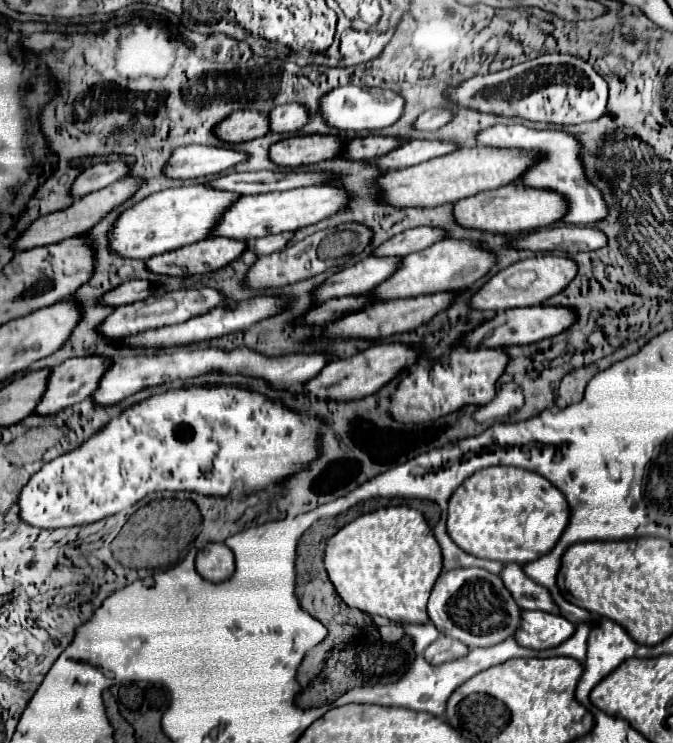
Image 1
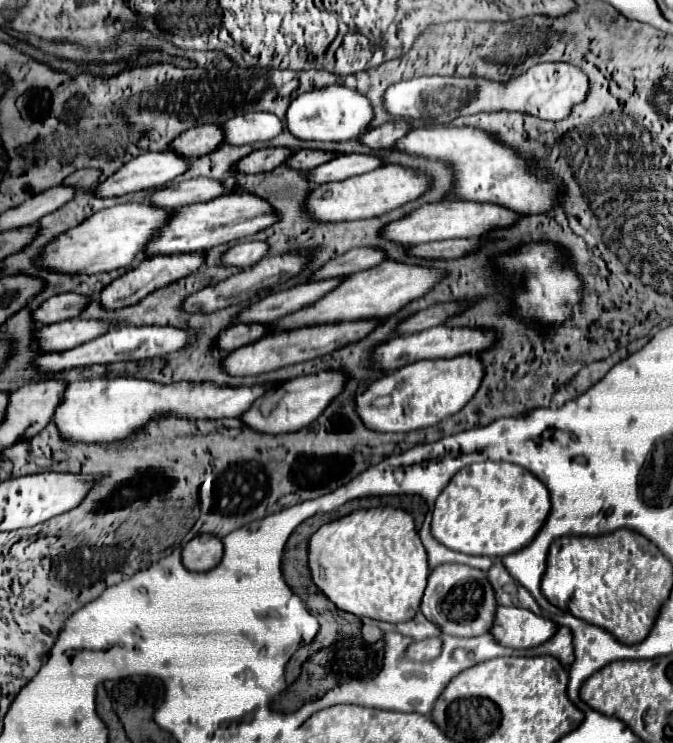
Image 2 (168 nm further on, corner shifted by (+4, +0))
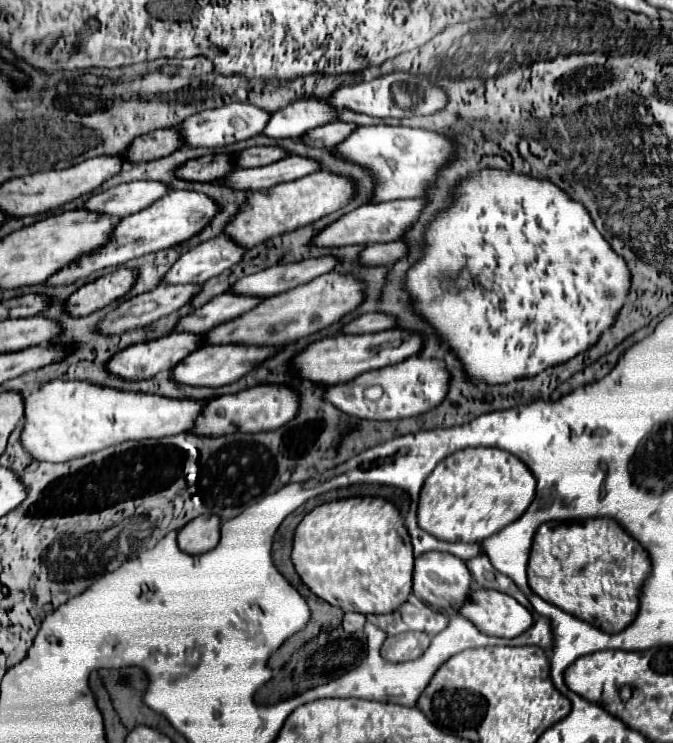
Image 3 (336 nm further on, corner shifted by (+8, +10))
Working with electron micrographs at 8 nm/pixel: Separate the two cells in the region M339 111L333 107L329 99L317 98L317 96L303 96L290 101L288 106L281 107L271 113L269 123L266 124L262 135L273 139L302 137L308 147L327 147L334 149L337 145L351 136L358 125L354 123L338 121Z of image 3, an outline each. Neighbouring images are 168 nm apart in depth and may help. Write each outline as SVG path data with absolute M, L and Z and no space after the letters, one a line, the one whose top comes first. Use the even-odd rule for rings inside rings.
M303 96L290 101L288 106L271 113L262 135L273 139L302 137L314 128L337 122L339 111L329 99Z
M331 122L326 126L314 128L302 136L302 139L308 144L308 147L327 147L334 149L337 145L345 141L346 137L351 136L358 125L347 122Z

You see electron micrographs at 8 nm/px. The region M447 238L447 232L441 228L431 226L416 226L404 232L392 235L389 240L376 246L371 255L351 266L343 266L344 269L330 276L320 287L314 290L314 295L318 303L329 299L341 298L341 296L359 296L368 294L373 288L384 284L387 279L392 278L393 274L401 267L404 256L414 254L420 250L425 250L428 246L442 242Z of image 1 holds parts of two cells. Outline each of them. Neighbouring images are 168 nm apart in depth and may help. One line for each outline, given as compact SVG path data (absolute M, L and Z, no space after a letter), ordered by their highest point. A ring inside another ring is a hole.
M416 226L404 232L392 235L389 240L376 246L371 253L374 256L398 257L414 254L425 250L428 246L442 242L447 238L447 232L431 226Z
M369 255L365 259L330 276L314 290L318 303L341 296L368 294L373 288L384 284L401 267L403 257Z

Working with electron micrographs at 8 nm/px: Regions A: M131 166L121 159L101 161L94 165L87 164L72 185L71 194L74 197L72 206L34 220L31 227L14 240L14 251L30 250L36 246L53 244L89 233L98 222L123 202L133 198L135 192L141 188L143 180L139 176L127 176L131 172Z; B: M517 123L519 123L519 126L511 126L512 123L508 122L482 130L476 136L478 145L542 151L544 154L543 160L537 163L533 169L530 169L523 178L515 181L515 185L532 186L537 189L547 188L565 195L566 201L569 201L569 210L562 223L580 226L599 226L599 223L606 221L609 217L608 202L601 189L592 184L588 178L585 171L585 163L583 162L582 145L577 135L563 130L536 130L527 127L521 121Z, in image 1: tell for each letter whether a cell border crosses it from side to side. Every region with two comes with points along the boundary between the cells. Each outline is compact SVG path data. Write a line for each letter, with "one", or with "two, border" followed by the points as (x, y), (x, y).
A: two, border (126, 176), (109, 183), (101, 189), (85, 193), (74, 199)
B: one

